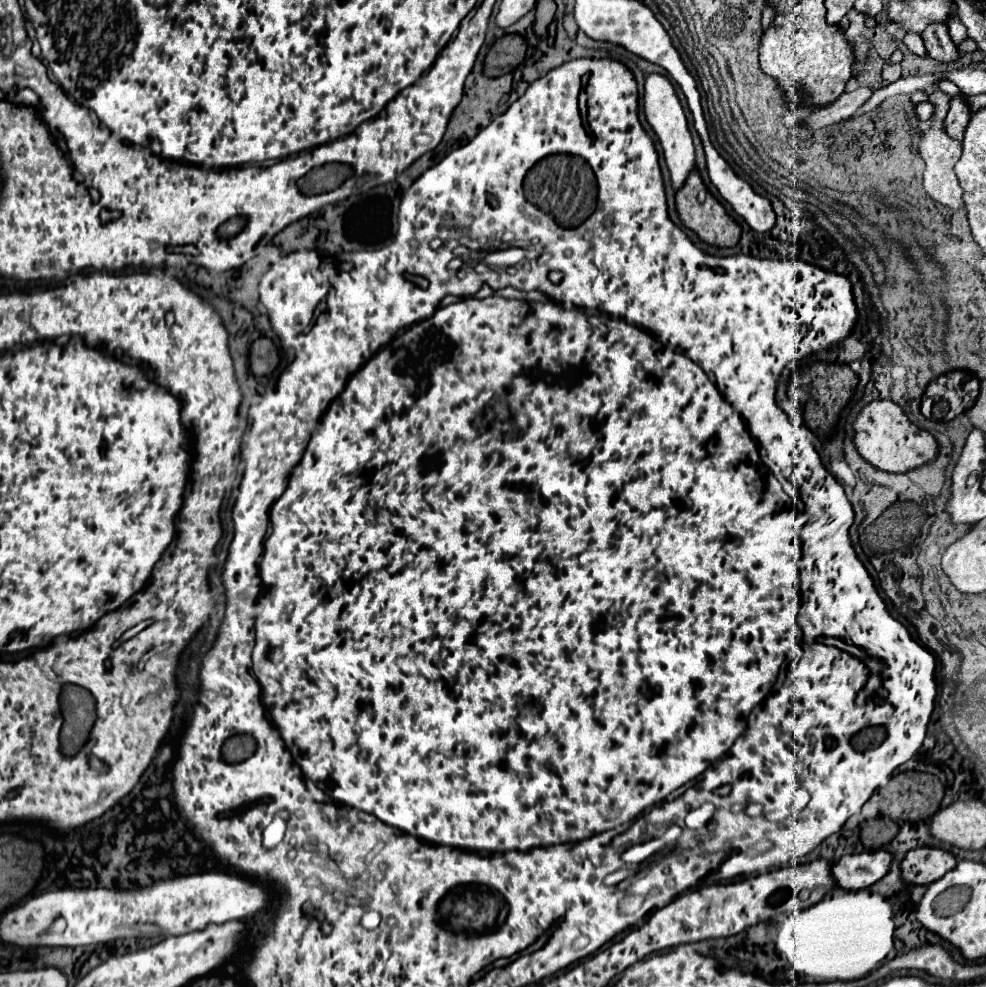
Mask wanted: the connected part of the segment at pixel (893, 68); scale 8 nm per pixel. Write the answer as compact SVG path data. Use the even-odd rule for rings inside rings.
M885 62L882 70L882 78L885 85L895 82L900 77L901 77L901 65L889 64Z

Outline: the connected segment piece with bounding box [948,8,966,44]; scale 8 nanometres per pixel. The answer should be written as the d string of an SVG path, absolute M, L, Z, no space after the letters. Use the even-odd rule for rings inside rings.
M952 8L952 14L950 14L948 20L952 20L952 22L948 22L948 30L950 30L952 40L954 40L954 44L960 44L960 42L966 38L966 28L964 28L964 24L958 20L954 8Z

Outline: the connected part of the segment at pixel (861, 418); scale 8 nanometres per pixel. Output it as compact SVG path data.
M874 400L862 408L854 422L854 442L864 460L884 472L908 472L940 456L936 438L908 420L908 414L892 400Z

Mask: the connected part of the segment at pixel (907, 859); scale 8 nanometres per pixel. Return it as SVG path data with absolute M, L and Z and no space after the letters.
M922 846L904 854L902 878L910 884L932 884L946 872L956 868L956 856L942 848Z

